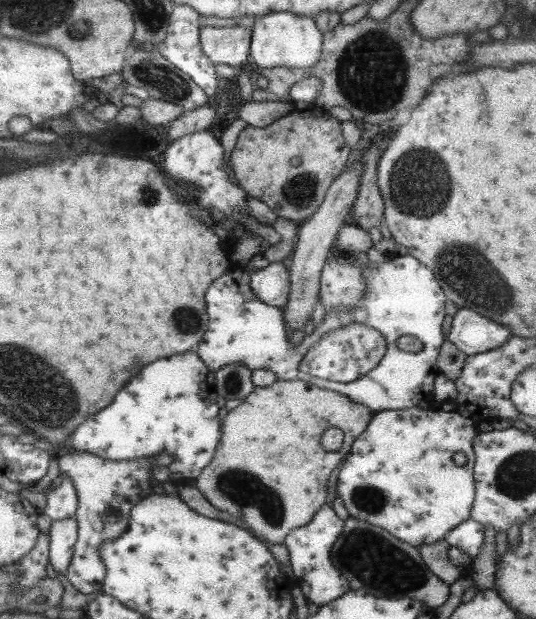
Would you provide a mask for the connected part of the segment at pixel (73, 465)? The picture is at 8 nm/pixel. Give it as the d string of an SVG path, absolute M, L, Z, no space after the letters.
M76 451L59 458L59 470L62 475L72 479L76 487L78 505L75 519L78 527L73 557L65 572L70 584L82 592L93 596L100 593L106 569L100 560L101 544L117 539L129 525L131 509L141 499L153 493L155 485L153 464L168 466L173 456L168 453L157 454L153 459L106 460L95 454Z

